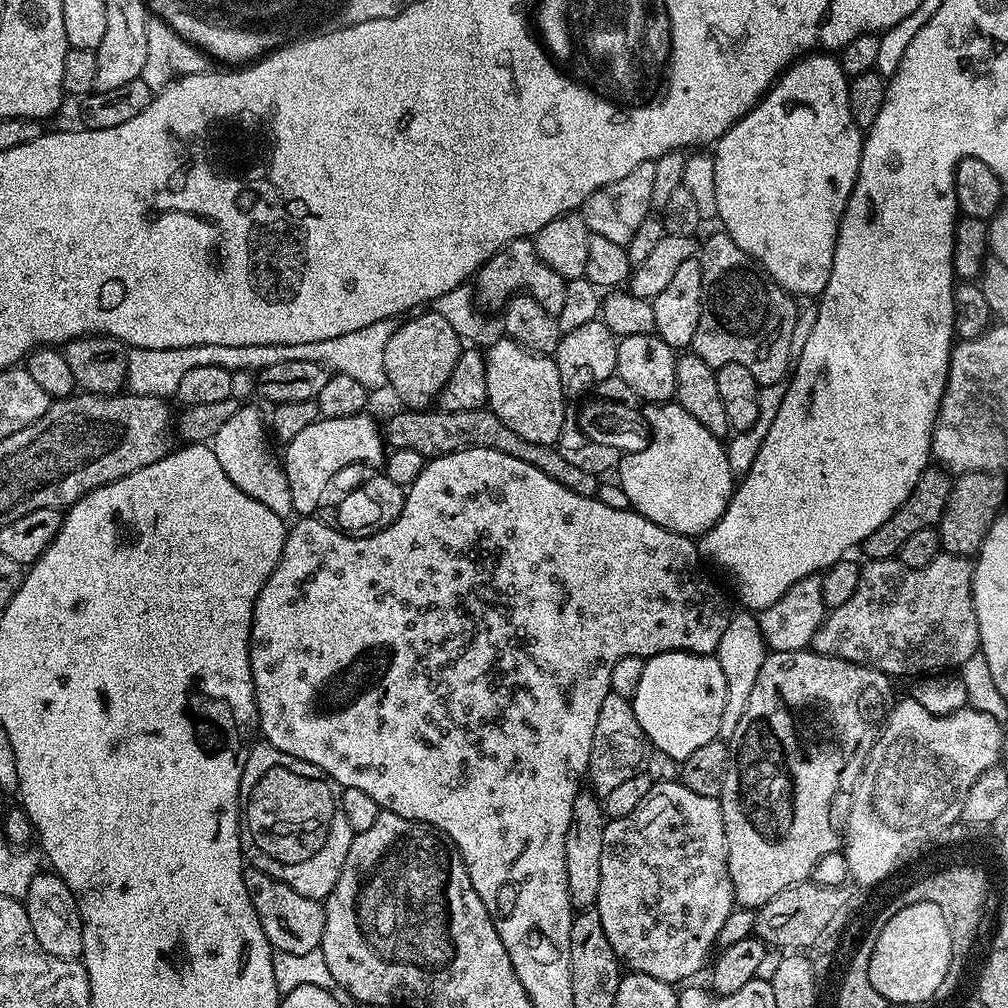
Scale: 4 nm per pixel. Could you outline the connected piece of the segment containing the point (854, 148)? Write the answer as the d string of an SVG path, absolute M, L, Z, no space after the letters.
M816 50L811 54L801 55L792 61L780 73L775 84L768 89L766 98L761 99L751 113L742 117L729 132L724 133L718 141L718 147L712 156L714 162L714 194L716 195L716 216L721 220L730 238L738 242L746 254L760 261L761 266L768 270L774 282L782 284L796 298L816 298L824 291L826 282L830 280L830 266L834 256L836 235L840 229L840 219L844 213L846 202L854 190L854 182L858 178L858 162L862 158L862 146L865 133L854 122L848 105L848 82L850 77L844 73L839 59L824 50Z

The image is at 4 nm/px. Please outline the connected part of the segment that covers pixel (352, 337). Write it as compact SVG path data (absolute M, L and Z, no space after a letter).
M395 319L379 320L370 326L360 326L353 333L339 335L338 338L323 339L319 342L271 344L270 346L214 346L202 344L189 348L170 350L146 350L134 348L128 352L128 379L126 388L134 396L175 397L178 381L194 370L194 366L221 366L228 371L250 369L259 372L277 362L306 361L318 362L330 372L350 376L362 384L366 391L384 390L388 385L385 370L386 343L396 333Z

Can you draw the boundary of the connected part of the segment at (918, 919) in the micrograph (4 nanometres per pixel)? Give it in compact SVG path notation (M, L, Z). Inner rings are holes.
M916 900L916 908L908 908L908 912L900 912L888 928L884 928L884 936L880 936L880 944L876 944L876 956L868 956L869 985L888 1000L889 1005L924 1004L933 995L939 993L942 978L946 978L946 970L952 961L950 944L954 939L950 936L948 920L943 917L943 910L934 904L920 904Z

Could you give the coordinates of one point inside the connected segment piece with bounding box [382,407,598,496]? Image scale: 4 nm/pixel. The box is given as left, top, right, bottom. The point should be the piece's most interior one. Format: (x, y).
(437, 433)

